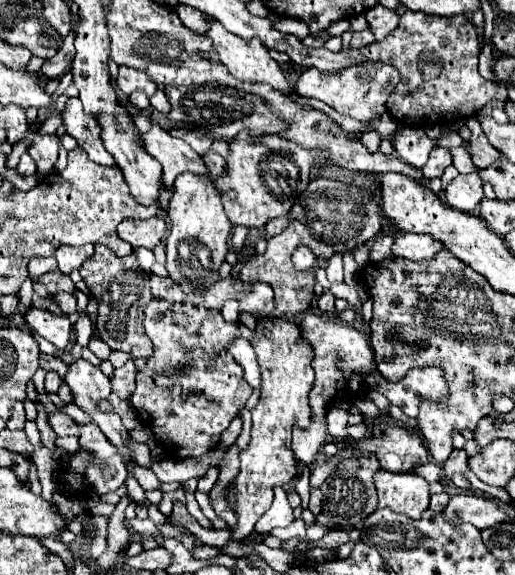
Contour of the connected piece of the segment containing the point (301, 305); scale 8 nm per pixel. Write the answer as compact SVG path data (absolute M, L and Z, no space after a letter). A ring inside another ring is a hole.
M291 221L289 227L281 235L269 239L265 253L251 255L243 263L243 267L239 271L239 279L243 283L255 283L255 281L269 283L273 287L273 291L275 291L277 317L295 317L295 315L307 311L311 301L313 301L313 287L315 287L315 281L317 281L315 279L315 271L319 269L318 259L320 257L330 259L334 254L333 247L315 239L301 221ZM299 245L305 245L305 247L309 247L315 253L316 261L313 263L313 267L307 269L307 271L295 269L295 265L291 263L291 255L293 255L295 247L299 247Z

